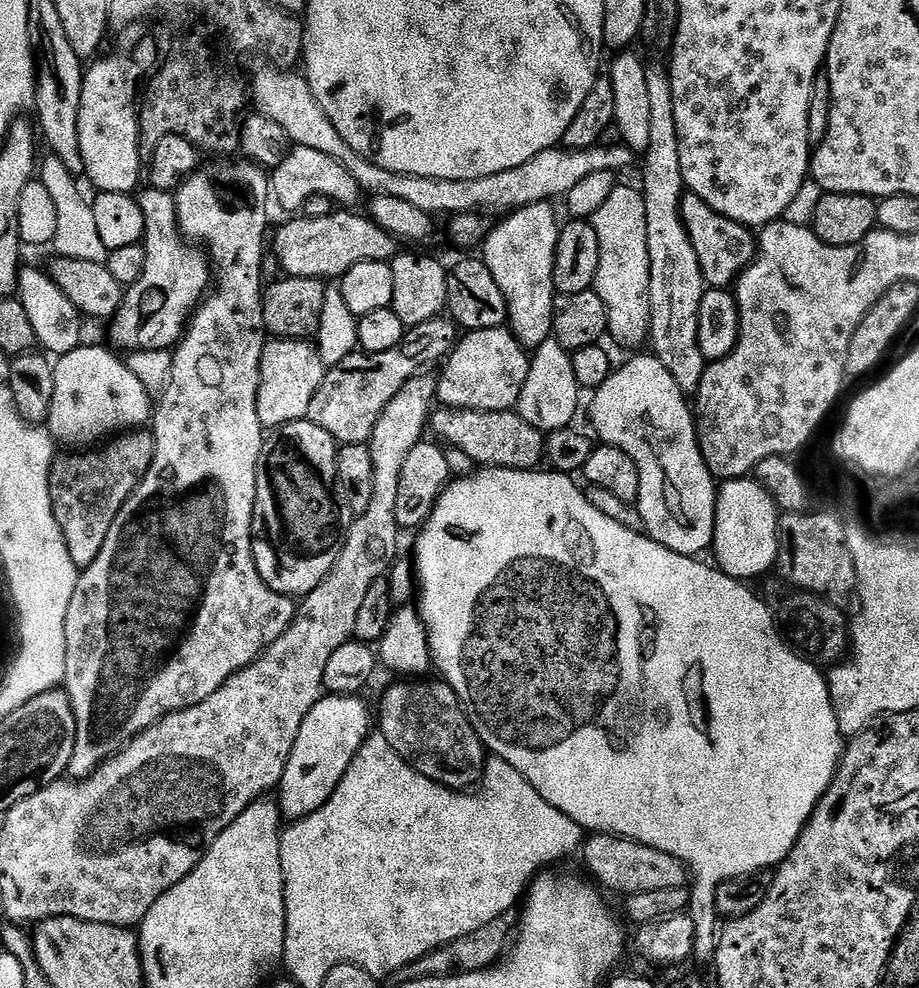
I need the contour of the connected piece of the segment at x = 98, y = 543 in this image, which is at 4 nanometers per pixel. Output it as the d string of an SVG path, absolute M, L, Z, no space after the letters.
M129 430L109 439L103 446L91 450L72 450L64 456L57 455L50 470L50 502L54 506L54 518L66 538L66 550L70 550L70 562L77 570L83 570L98 558L118 510L134 494L142 482L150 462L154 462L154 442L151 431Z

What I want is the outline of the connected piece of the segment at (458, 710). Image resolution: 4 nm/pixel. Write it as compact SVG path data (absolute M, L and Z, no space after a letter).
M428 679L396 682L400 684L392 684L385 690L380 700L378 730L390 742L394 754L418 770L418 774L447 788L475 789L486 776L485 746L451 686Z

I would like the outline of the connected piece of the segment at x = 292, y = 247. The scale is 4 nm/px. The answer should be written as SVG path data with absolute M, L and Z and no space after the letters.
M334 210L326 218L301 215L292 218L276 232L276 260L285 277L297 276L311 280L335 281L345 276L358 262L391 261L398 244L367 215L355 216L352 210Z

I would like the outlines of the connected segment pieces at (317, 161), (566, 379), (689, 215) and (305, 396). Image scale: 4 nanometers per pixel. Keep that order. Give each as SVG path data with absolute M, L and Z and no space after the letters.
M310 146L289 147L283 162L278 167L271 169L270 196L275 207L277 204L282 211L292 212L288 214L299 213L304 207L306 198L315 196L330 198L333 205L336 206L356 206L352 204L356 204L362 199L358 182L354 182L350 170L346 170L346 166L342 166L342 162L330 158L330 154L310 150Z
M555 338L542 342L542 346L535 349L530 356L526 386L522 386L522 394L518 405L521 418L530 422L530 426L534 426L538 431L545 434L569 427L573 423L572 419L575 418L576 411L580 408L580 395L582 395L582 389L578 378L574 378L574 366L570 353Z
M689 192L685 193L680 204L680 213L687 233L690 234L690 240L694 243L699 265L702 266L705 285L729 289L756 256L755 233L747 225L718 214L702 198Z
M272 338L265 343L258 386L258 418L265 430L275 430L307 417L310 402L320 385L316 380L317 358L317 349L307 340Z

